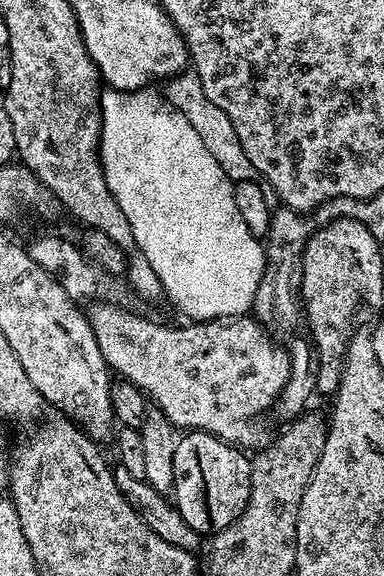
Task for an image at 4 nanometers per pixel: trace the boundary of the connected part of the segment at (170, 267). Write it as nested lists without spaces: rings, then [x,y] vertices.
[[[106,89],[101,92],[102,104],[102,137],[100,140],[100,158],[102,160],[102,172],[106,178],[106,185],[116,205],[120,207],[124,217],[128,219],[128,225],[132,227],[132,237],[136,241],[138,250],[148,257],[148,265],[156,269],[156,277],[160,277],[162,289],[167,300],[171,299],[190,321],[226,321],[231,317],[242,317],[251,310],[254,302],[254,294],[260,285],[260,277],[264,273],[265,253],[259,236],[254,235],[244,225],[240,217],[240,209],[236,209],[236,197],[234,196],[234,183],[225,175],[224,170],[216,163],[216,160],[204,147],[200,136],[192,129],[186,117],[166,102],[161,94],[154,89],[140,91],[115,91]]]

